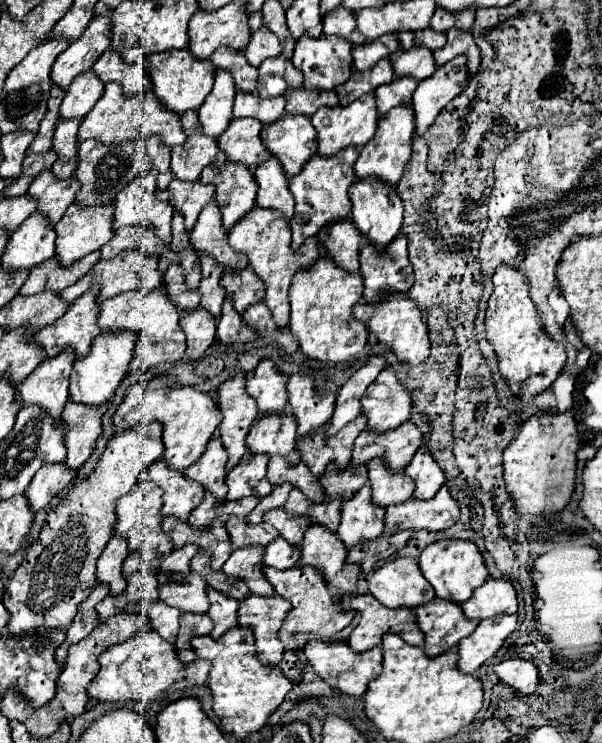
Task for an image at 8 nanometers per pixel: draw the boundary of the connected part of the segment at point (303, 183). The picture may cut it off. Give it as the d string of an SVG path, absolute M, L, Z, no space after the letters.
M347 147L347 151L339 151L339 155L333 157L319 157L315 155L309 163L305 163L303 171L289 181L289 191L295 199L295 215L291 219L291 231L293 231L293 241L291 249L297 251L305 239L315 237L323 227L331 223L339 223L349 217L351 211L351 201L349 201L349 187L355 183L355 173L353 173L353 163L357 161L357 149Z

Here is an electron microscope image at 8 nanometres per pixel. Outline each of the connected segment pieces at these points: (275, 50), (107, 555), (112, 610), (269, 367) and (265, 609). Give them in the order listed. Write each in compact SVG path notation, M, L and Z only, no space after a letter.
M261 11L253 13L249 17L249 29L251 29L251 39L243 55L253 67L259 67L265 59L277 57L281 53L281 43L277 35L273 35L261 21Z
M111 537L111 541L107 543L107 547L97 563L97 583L107 583L113 597L121 595L123 589L127 587L127 583L121 575L121 565L123 565L127 553L129 553L127 543L121 537Z
M113 597L103 599L103 601L99 603L99 607L97 607L97 615L99 615L99 621L101 621L101 623L103 623L103 621L107 621L111 615L117 615L117 613L119 613L119 609L115 607Z
M265 359L247 379L247 393L255 397L259 415L283 413L287 405L287 389L285 379L275 369L273 361Z
M249 595L239 603L239 625L247 627L255 635L257 659L263 665L279 665L283 659L283 647L277 639L277 631L283 625L287 613L291 611L291 603L287 599L275 597L259 597Z

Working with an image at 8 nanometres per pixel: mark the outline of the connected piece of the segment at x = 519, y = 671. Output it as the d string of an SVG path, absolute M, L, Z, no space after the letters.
M507 659L497 663L495 675L503 679L503 683L509 685L515 693L521 695L533 695L539 685L537 667L525 659Z

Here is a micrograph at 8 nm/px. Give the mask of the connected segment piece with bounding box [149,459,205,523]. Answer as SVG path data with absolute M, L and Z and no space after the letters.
M161 459L149 467L149 477L157 487L163 489L163 505L161 519L175 517L179 523L185 523L191 511L203 501L203 487L199 483L191 483L179 471L171 471Z

